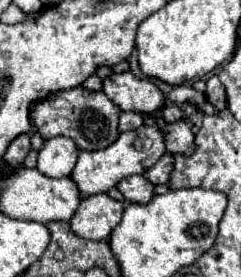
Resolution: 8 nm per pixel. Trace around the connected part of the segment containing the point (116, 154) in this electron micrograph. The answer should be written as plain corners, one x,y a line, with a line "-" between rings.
142,126
138,130
130,130
130,132
122,132
118,136
118,140
114,144
110,144
110,148
104,150
94,150
94,152
80,152
78,164
72,170
70,178
78,184
82,198
100,194
100,192
108,192
112,186
118,184
118,180
132,176
132,174
144,174
146,168
152,168
162,156
166,154
166,132
162,132
162,128
154,128
154,126

